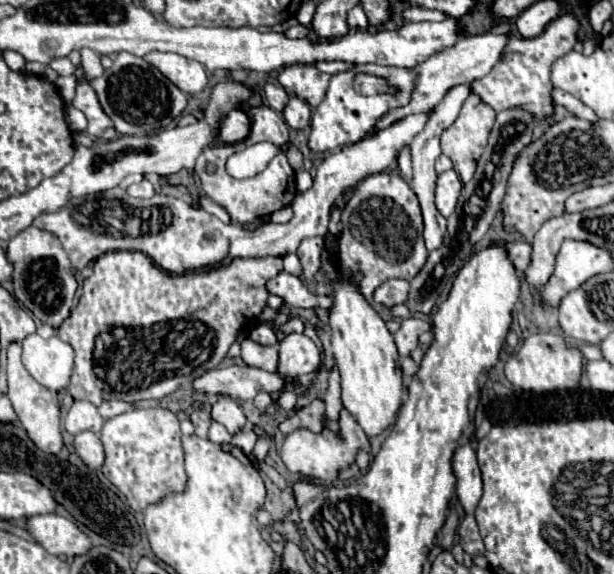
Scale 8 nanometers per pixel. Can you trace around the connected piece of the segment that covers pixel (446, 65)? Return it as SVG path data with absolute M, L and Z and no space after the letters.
M480 34L480 36L464 36L458 44L454 44L454 48L446 48L446 52L438 52L438 56L430 56L430 60L424 60L422 64L416 64L412 70L416 74L416 82L414 82L414 90L410 96L410 102L406 106L400 108L390 108L390 112L386 112L378 124L374 124L372 132L380 132L390 128L394 122L410 116L410 114L424 114L430 112L442 98L444 94L456 86L456 84L470 84L476 78L486 76L492 66L498 62L502 48L506 44L506 34Z

